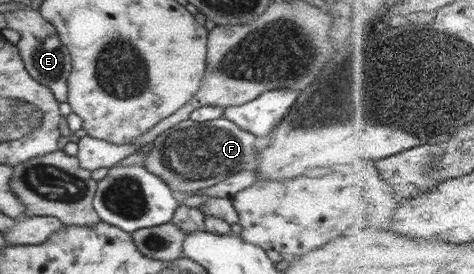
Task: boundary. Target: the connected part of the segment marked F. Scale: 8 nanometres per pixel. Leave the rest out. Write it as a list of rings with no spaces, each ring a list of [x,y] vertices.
[[[224,117],[205,123],[188,119],[165,130],[153,141],[153,148],[144,166],[160,176],[172,191],[191,195],[239,171],[253,169],[256,154],[256,148],[253,146],[255,137]]]

